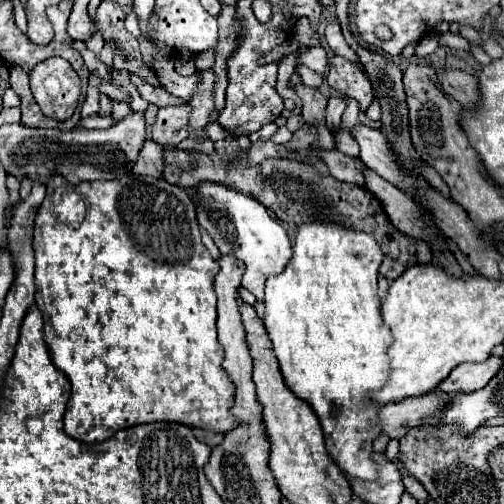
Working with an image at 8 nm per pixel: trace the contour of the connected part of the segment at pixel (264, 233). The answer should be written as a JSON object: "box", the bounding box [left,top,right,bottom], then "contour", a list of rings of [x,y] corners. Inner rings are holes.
{"box":[193,183,293,301],"contour":[[[201,183],[193,191],[197,193],[195,203],[201,205],[197,207],[199,225],[209,231],[221,253],[237,255],[237,259],[245,263],[245,275],[241,287],[251,291],[257,297],[257,301],[263,301],[265,279],[281,273],[293,255],[293,247],[287,239],[285,229],[279,225],[277,219],[269,215],[265,205],[261,205],[249,195],[233,191],[227,185]]]}

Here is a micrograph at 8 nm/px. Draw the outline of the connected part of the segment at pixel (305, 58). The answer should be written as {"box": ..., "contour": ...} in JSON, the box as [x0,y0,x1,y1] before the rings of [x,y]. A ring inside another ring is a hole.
{"box":[299,47,327,75],"contour":[[[311,47],[311,49],[305,49],[299,53],[299,63],[325,75],[327,73],[327,53],[323,47]]]}

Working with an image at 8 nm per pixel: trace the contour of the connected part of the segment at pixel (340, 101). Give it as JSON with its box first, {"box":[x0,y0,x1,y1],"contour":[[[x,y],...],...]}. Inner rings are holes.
{"box":[325,97,347,130],"contour":[[[329,97],[325,113],[326,126],[330,130],[340,127],[342,115],[347,107],[343,98]]]}

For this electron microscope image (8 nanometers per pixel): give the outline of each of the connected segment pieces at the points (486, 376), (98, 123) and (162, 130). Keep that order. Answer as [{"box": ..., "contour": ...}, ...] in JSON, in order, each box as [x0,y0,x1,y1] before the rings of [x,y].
[{"box":[437,357,503,393],"contour":[[[489,357],[483,363],[461,363],[457,365],[447,379],[437,385],[437,391],[443,393],[473,393],[485,387],[493,375],[497,375],[503,365],[501,357]]]},{"box":[78,115,113,129],"contour":[[[93,115],[81,119],[78,125],[86,129],[106,129],[111,127],[113,122],[111,117],[100,117],[98,115]]]},{"box":[153,105,189,149],"contour":[[[189,105],[179,107],[161,107],[157,113],[157,121],[153,125],[153,141],[165,149],[173,149],[189,135]]]}]

